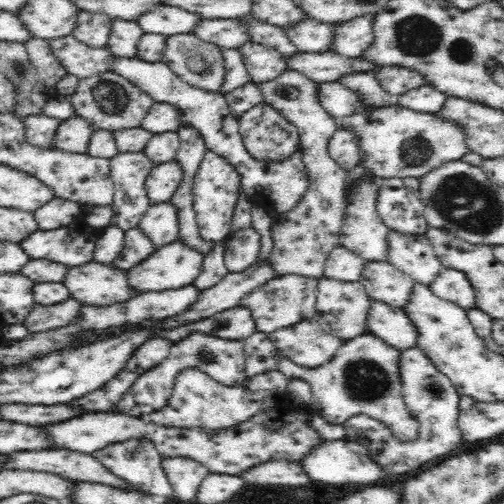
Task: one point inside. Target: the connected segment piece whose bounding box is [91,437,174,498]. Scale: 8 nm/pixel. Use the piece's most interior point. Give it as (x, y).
(136, 460)

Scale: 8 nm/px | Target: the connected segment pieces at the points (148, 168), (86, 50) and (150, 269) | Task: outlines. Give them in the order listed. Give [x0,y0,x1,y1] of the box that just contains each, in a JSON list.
[[109,151,155,232],[48,35,113,78],[126,239,204,295]]

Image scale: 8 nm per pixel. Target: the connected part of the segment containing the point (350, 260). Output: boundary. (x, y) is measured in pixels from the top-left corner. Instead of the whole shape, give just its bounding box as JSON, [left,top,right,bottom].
[323,245,367,282]

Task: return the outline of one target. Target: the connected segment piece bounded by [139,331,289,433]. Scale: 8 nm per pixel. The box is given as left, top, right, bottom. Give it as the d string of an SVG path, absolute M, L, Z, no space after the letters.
M256 331L242 339L245 354L245 377L240 386L220 385L208 378L199 368L184 368L176 374L173 391L168 404L160 410L139 416L146 423L174 428L200 428L218 432L231 429L250 420L254 415L276 408L279 400L287 397L289 380L278 371L279 350L268 338L268 333Z

